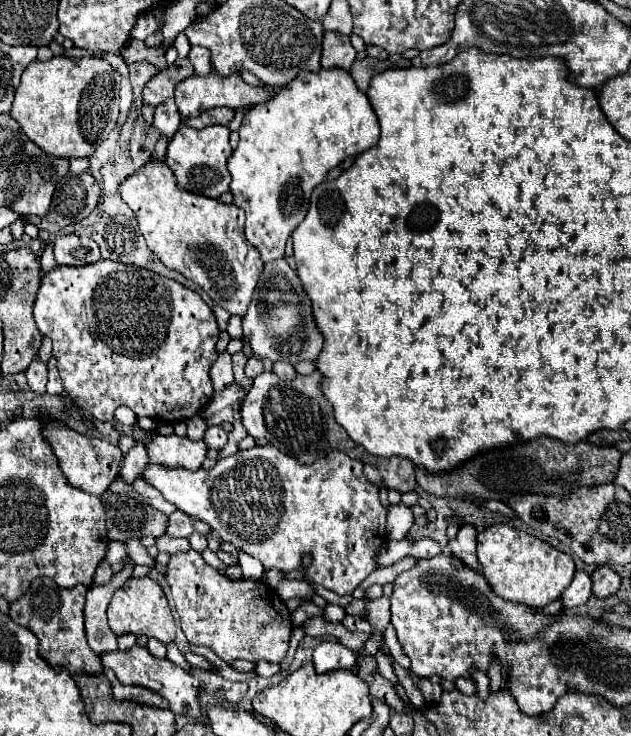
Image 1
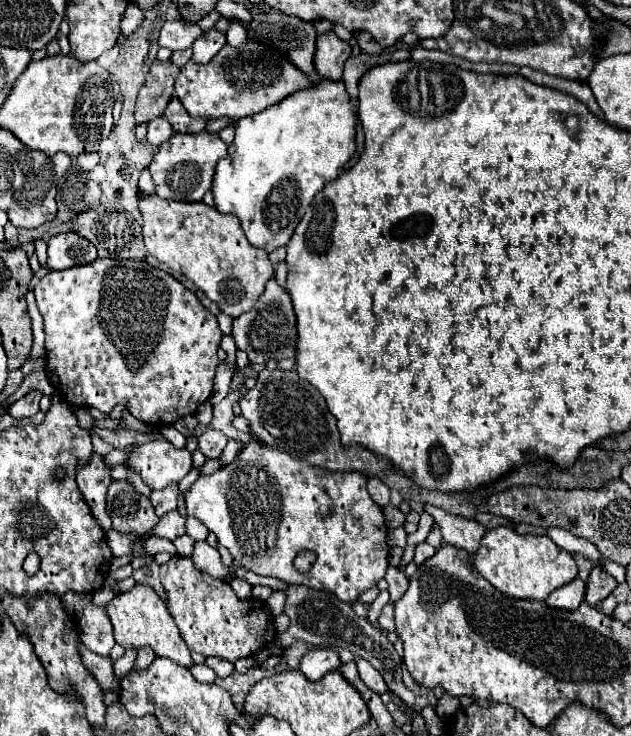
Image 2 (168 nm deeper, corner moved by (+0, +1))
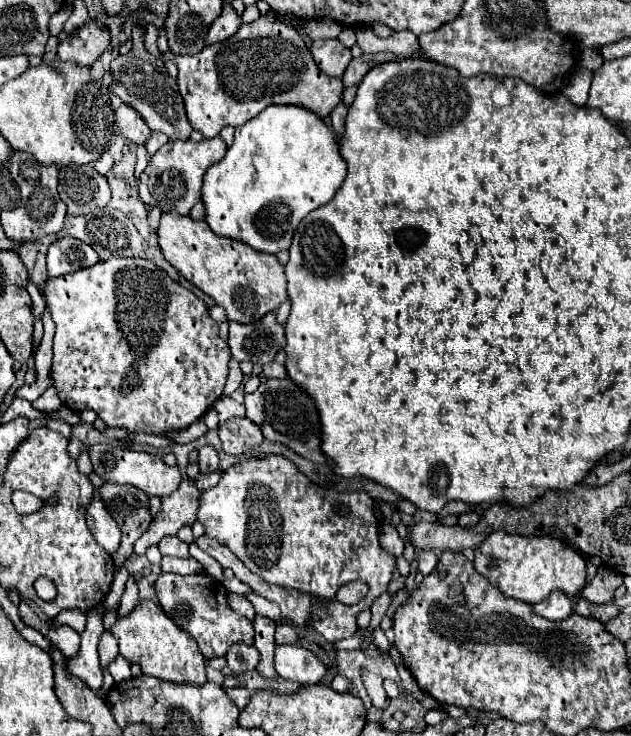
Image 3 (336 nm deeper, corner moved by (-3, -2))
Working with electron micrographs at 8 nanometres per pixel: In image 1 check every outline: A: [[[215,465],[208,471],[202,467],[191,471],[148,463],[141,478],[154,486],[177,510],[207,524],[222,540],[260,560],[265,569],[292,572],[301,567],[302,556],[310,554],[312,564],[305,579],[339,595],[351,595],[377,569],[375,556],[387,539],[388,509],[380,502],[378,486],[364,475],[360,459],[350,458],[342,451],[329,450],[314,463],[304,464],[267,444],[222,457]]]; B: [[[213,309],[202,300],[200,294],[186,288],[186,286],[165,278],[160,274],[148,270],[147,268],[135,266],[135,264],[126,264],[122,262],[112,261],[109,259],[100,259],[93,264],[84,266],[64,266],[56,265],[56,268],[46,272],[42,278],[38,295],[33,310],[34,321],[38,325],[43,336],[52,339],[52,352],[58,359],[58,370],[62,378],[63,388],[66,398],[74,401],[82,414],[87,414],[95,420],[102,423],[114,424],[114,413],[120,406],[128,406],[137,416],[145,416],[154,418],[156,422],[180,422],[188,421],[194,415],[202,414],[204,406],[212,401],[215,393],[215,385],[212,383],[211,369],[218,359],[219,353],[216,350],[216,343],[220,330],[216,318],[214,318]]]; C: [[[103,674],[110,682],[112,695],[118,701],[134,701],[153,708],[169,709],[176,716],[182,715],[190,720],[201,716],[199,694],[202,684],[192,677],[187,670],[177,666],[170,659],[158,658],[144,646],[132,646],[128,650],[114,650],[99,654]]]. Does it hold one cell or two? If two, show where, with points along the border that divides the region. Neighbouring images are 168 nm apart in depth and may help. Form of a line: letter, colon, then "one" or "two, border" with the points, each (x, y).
A: one
B: one
C: two, border (103, 669), (108, 668), (124, 684), (143, 685), (153, 689), (168, 702), (169, 708)

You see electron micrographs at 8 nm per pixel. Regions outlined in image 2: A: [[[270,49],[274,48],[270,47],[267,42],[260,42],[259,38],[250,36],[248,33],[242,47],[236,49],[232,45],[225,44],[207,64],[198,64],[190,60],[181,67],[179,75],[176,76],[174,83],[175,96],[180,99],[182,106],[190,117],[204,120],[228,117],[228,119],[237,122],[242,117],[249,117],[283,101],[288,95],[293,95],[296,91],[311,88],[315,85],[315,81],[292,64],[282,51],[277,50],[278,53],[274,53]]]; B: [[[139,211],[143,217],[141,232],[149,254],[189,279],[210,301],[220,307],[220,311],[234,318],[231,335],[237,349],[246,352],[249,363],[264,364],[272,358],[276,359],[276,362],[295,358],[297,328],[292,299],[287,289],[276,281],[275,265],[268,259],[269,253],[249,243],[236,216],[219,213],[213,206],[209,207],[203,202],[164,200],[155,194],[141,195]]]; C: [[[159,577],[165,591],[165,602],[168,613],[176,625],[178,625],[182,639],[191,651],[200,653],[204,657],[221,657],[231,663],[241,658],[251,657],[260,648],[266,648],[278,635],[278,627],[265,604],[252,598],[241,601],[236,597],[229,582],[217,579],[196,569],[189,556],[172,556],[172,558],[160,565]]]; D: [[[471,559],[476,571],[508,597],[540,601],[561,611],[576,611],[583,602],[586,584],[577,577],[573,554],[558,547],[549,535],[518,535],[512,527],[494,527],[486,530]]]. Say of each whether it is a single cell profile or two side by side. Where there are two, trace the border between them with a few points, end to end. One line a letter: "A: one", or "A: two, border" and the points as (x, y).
A: one
B: two, border (274, 278), (265, 285), (251, 309), (234, 318)
C: one
D: two, border (576, 578), (555, 588), (542, 601)

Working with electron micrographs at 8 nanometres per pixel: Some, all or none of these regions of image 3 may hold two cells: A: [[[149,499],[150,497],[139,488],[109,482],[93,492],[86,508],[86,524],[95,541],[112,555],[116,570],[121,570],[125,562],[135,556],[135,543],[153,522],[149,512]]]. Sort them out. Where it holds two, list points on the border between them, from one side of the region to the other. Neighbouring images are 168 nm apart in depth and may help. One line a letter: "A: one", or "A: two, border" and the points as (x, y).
A: two, border (97, 490), (103, 505), (120, 527), (120, 539), (116, 550), (111, 554)

